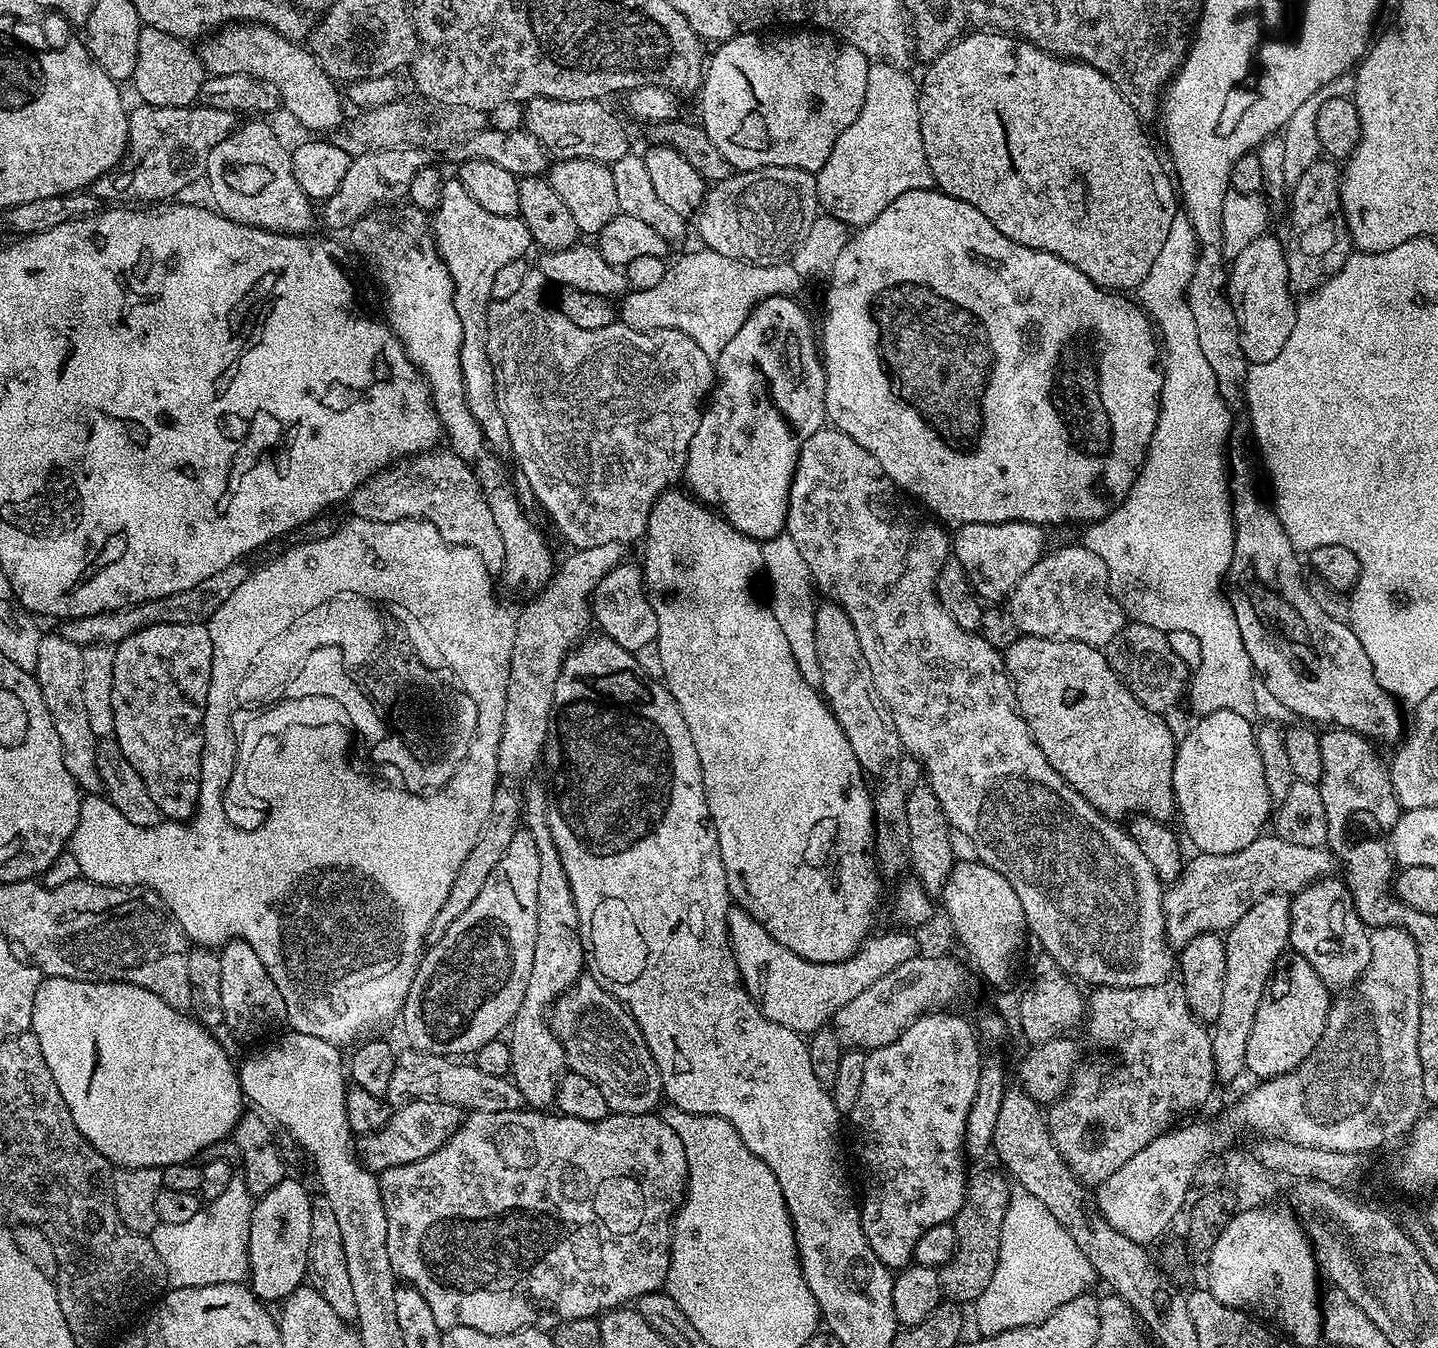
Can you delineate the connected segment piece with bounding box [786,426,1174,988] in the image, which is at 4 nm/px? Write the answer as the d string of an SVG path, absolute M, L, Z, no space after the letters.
M835 426L819 428L806 442L800 451L796 463L796 473L792 476L792 485L788 491L788 523L786 534L794 538L802 558L806 558L808 573L812 575L812 583L817 589L825 592L831 603L839 604L840 609L850 618L854 626L854 634L858 634L858 646L862 646L862 654L866 654L866 666L870 666L870 678L874 678L874 686L878 686L878 694L882 694L882 702L890 710L894 718L894 726L898 726L898 738L902 738L905 753L913 756L924 767L926 782L932 787L942 810L946 814L949 825L957 833L968 836L970 843L976 847L975 855L978 860L988 864L999 874L1009 879L1019 898L1022 900L1022 909L1025 910L1027 931L1048 951L1053 965L1060 971L1085 985L1103 986L1106 988L1137 988L1138 986L1156 986L1165 983L1168 976L1174 972L1174 952L1165 939L1163 918L1163 896L1165 885L1160 875L1150 866L1146 854L1138 850L1134 838L1117 821L1110 820L1102 815L1078 790L1074 790L1046 762L1046 754L1038 750L1038 742L1030 734L1024 715L1016 706L1016 692L1012 689L1012 682L1008 679L1008 670L1004 667L1002 652L989 644L980 634L967 632L946 614L946 606L936 593L936 579L938 570L950 558L950 536L943 532L935 519L929 518L923 511L915 512L913 505L900 504L898 489L891 478L874 462L874 458L854 438L845 432L839 432Z

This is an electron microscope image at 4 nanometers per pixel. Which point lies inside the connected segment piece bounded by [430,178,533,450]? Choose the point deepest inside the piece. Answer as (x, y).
(474, 244)

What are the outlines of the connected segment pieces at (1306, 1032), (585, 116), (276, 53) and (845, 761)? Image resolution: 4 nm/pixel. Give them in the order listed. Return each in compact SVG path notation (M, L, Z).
M1295 954L1280 957L1272 977L1268 979L1258 1014L1254 1014L1254 1030L1246 1042L1245 1069L1256 1078L1281 1076L1294 1070L1318 1046L1328 1021L1330 989L1318 978L1314 966Z
M534 98L523 105L524 123L523 127L538 142L542 142L545 148L555 150L560 154L566 154L569 160L597 160L600 164L612 165L618 162L618 158L629 155L628 132L624 124L607 108L607 103L599 100L555 100L554 98Z
M233 22L201 39L198 55L205 73L212 76L246 74L264 80L276 89L277 97L298 123L312 134L328 134L345 123L344 108L340 105L342 92L337 81L331 80L307 47L267 28L265 24Z
M675 491L663 492L650 510L648 530L642 540L642 545L644 544L642 571L644 582L648 589L648 601L654 606L654 614L658 614L658 634L656 635L655 643L658 646L658 655L662 657L662 680L663 683L668 685L670 694L678 702L678 710L682 710L682 718L686 718L686 726L690 726L690 738L694 738L694 750L698 750L698 762L702 762L704 793L706 794L706 802L710 806L710 818L714 822L714 830L718 834L718 846L722 850L722 866L726 866L728 895L739 907L743 908L745 912L749 912L768 931L770 938L774 938L779 944L786 946L786 950L790 950L810 962L837 964L846 958L850 958L858 949L864 947L866 941L873 935L872 923L876 920L876 907L880 904L881 877L878 875L876 862L876 819L872 816L872 794L869 781L865 777L858 758L854 758L854 750L851 748L842 726L838 726L838 722L834 718L834 714L829 710L823 695L810 682L806 682L806 678L802 678L802 674L794 662L794 654L790 654L790 646L786 646L786 634L782 634L782 626L778 626L778 618L774 618L771 607L763 599L760 601L752 593L752 579L756 575L759 577L764 571L764 559L760 549L761 541L750 538L746 534L742 534L734 526L730 526L730 522L724 519L719 512L709 508L707 504L701 504L699 500L693 498L687 491L684 491L685 493Z

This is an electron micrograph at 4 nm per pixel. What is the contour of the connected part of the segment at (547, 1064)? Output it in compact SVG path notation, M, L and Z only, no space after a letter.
M536 778L527 781L528 789L523 789L524 814L523 825L532 833L536 840L538 850L538 934L534 942L534 966L530 970L530 982L526 986L526 998L522 998L522 1006L518 1006L518 1014L510 1025L510 1039L508 1045L512 1051L512 1070L510 1079L518 1086L525 1105L532 1110L548 1110L556 1103L558 1094L558 1082L562 1082L566 1071L566 1061L562 1042L554 1034L550 1023L550 1006L556 1003L556 999L562 993L568 991L568 987L580 979L585 971L584 947L580 941L580 923L578 922L578 910L574 906L574 894L570 890L570 882L566 878L566 870L562 866L562 858L554 846L554 838L550 834L548 825L548 810L550 807L550 792L536 781Z

